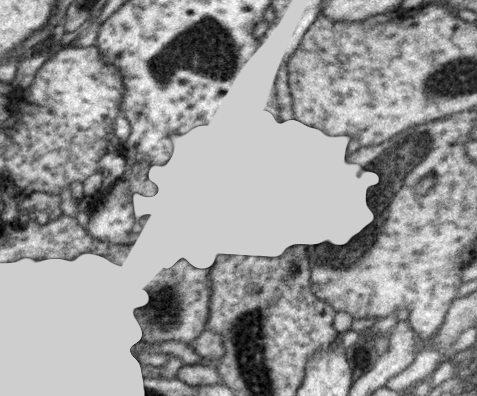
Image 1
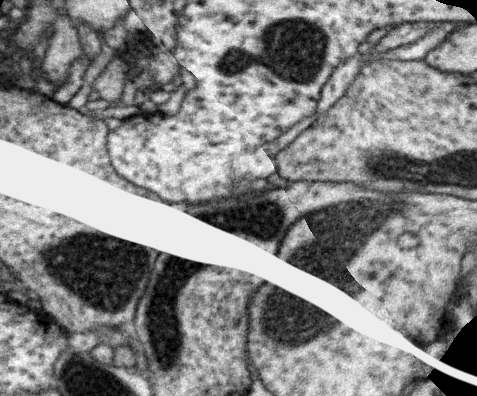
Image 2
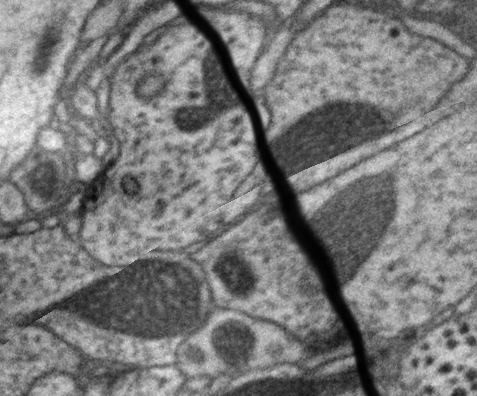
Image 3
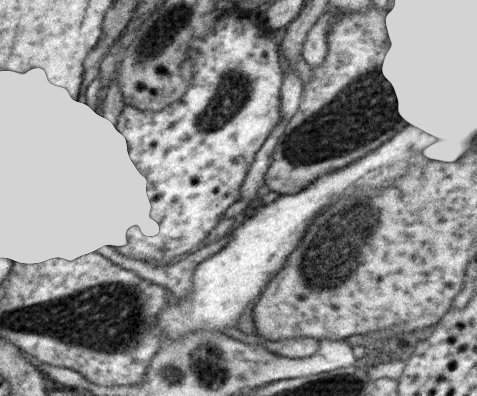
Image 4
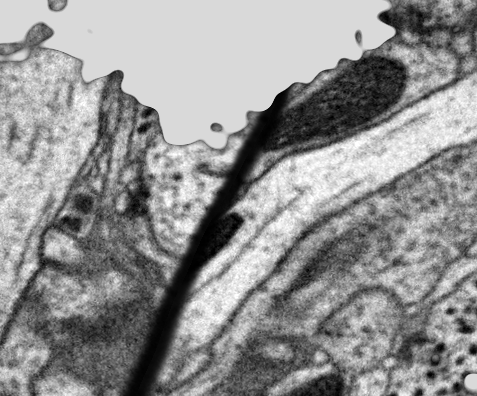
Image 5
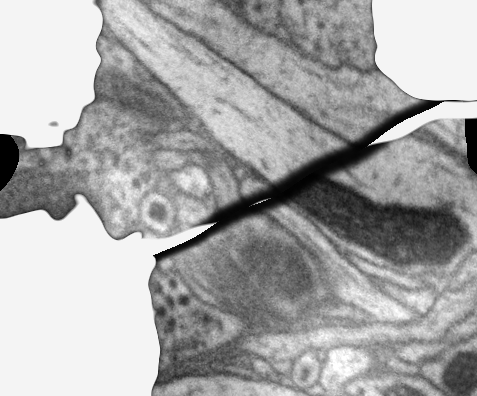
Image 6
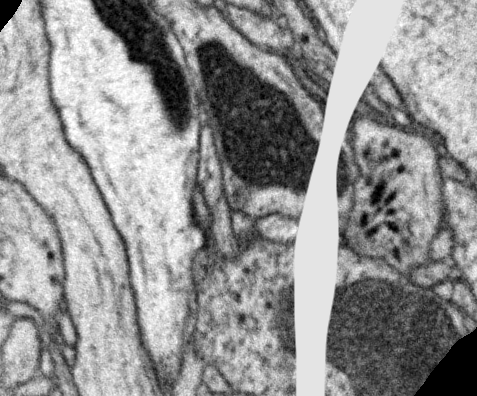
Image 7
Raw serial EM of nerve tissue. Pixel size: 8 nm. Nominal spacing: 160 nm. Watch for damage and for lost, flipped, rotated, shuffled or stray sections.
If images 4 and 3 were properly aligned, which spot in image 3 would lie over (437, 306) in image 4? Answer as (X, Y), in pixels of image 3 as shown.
(440, 305)

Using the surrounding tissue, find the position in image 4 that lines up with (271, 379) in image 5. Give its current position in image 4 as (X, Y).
(295, 388)

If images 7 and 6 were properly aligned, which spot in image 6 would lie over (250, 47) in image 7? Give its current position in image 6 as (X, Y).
(332, 315)

